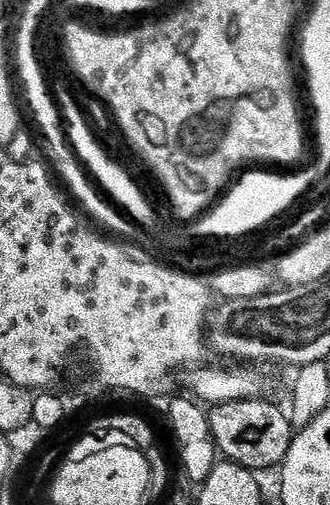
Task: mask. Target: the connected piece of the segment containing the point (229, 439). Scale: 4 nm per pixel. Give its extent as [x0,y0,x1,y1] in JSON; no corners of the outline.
[208,398,295,473]

